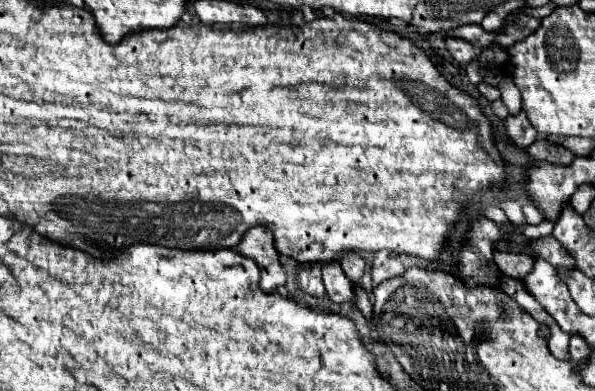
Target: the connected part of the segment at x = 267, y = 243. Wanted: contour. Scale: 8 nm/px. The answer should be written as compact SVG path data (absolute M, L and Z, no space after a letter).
M250 228L236 246L236 252L246 258L252 258L258 264L260 284L264 292L272 292L286 282L286 274L280 264L280 254L274 248L274 234L268 228Z

